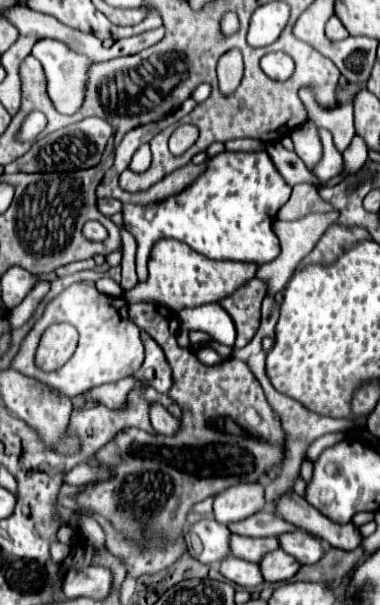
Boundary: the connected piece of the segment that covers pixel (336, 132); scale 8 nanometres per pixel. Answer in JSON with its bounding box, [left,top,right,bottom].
[299,88,354,153]

